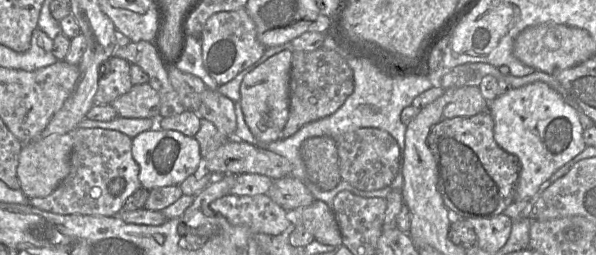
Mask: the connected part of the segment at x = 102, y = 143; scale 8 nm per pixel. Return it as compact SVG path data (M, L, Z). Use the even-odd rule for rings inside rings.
M77 128L70 134L73 138L73 148L68 176L50 195L30 198L29 204L42 211L61 215L117 216L127 198L142 187L138 178L139 165L132 156L133 139L119 131L97 128Z

